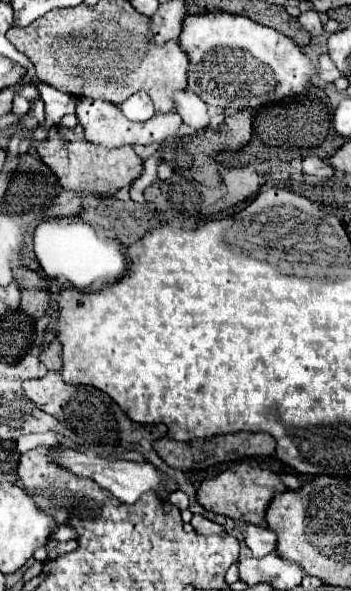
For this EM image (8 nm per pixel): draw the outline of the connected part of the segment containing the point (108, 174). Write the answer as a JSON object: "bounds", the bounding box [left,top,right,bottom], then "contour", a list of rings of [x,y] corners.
{"bounds":[34,125,142,197],"contour":[[[82,125],[76,129],[50,127],[48,139],[44,143],[34,145],[42,161],[50,167],[50,171],[58,177],[62,189],[68,191],[86,191],[96,193],[96,197],[112,197],[120,189],[130,187],[142,175],[142,159],[134,155],[132,147],[116,147],[106,149],[94,143],[88,143],[82,133]]]}

